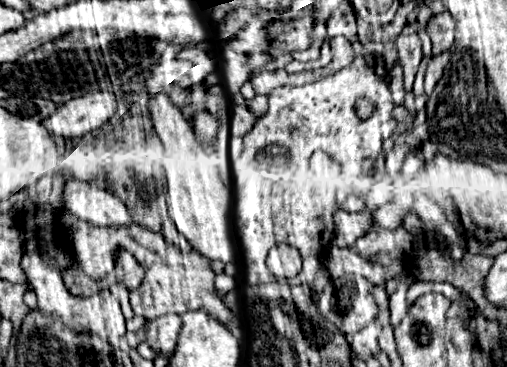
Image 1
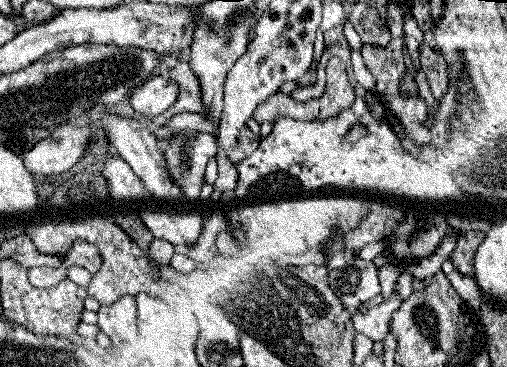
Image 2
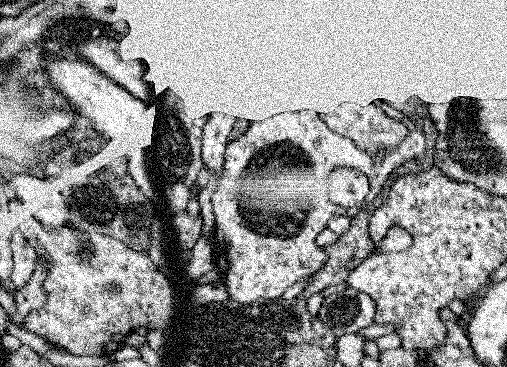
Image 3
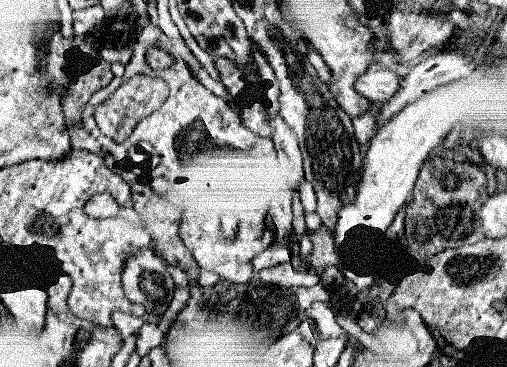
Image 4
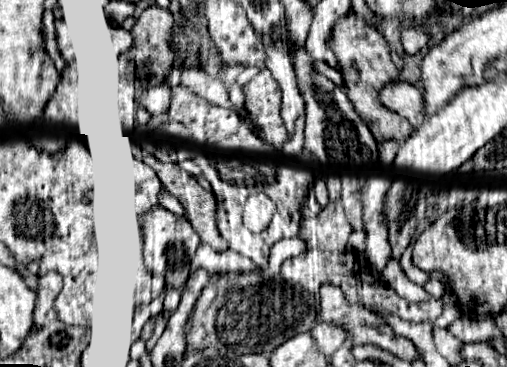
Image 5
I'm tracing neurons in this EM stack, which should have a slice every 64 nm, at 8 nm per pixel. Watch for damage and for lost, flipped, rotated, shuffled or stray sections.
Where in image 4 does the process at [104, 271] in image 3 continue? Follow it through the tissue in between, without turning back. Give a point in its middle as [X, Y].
[453, 293]

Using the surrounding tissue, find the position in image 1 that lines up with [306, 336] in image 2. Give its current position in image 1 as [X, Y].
[306, 366]

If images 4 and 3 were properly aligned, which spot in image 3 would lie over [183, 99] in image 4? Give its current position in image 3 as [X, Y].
[301, 120]

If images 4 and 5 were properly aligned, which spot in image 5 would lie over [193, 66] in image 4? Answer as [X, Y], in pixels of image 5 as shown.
[212, 87]

